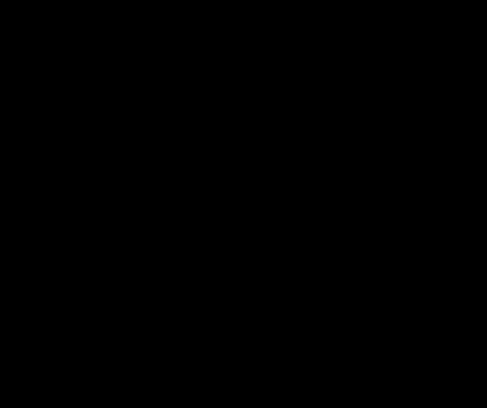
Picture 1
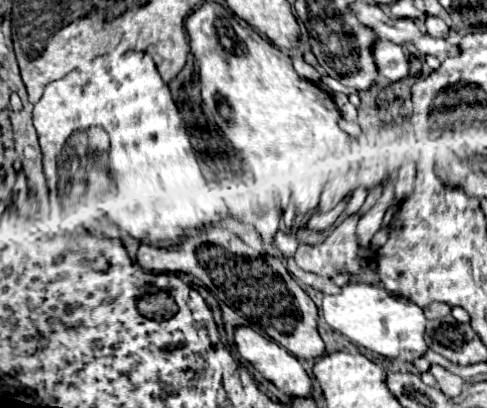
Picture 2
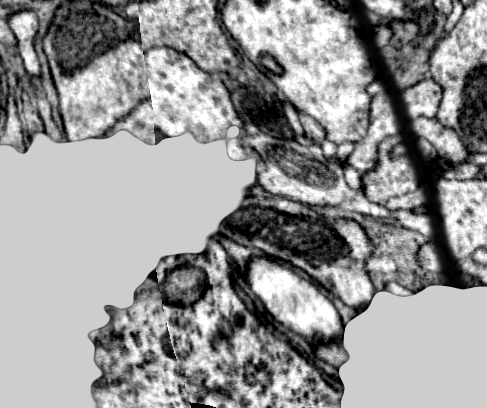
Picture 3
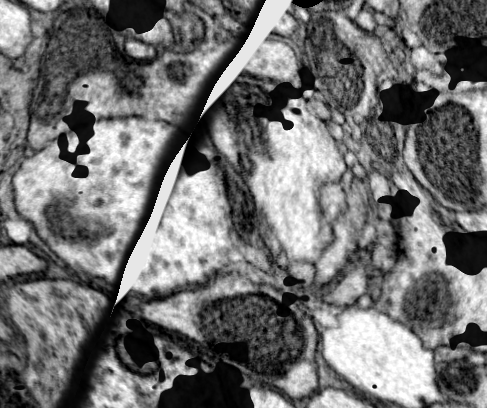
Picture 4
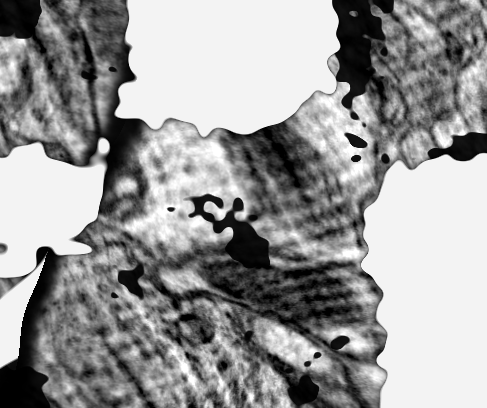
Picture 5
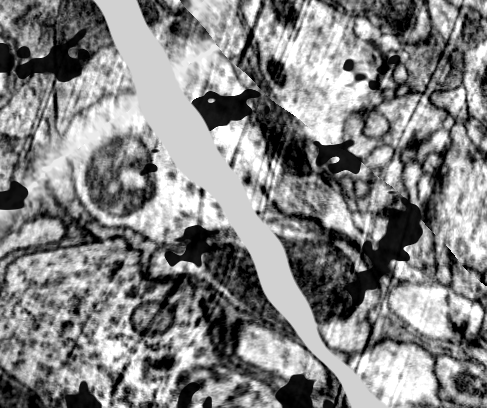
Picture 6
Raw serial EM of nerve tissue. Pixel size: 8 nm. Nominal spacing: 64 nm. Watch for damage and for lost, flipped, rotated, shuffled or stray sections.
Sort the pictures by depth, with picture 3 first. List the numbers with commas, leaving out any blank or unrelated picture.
3, 5, 6, 2, 4

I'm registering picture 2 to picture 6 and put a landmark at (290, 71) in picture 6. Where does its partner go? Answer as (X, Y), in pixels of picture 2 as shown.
(235, 99)

